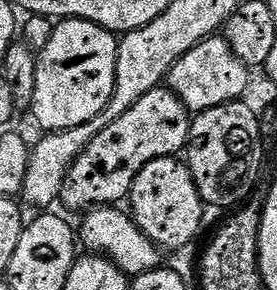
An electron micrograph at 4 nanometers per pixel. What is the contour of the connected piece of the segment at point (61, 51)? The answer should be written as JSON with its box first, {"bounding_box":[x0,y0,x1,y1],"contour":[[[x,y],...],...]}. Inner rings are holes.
{"bounding_box":[32,18,118,132],"contour":[[[63,18],[52,32],[52,40],[37,55],[36,92],[32,115],[46,132],[80,128],[88,124],[112,100],[116,84],[118,38],[103,26],[83,18]]]}

